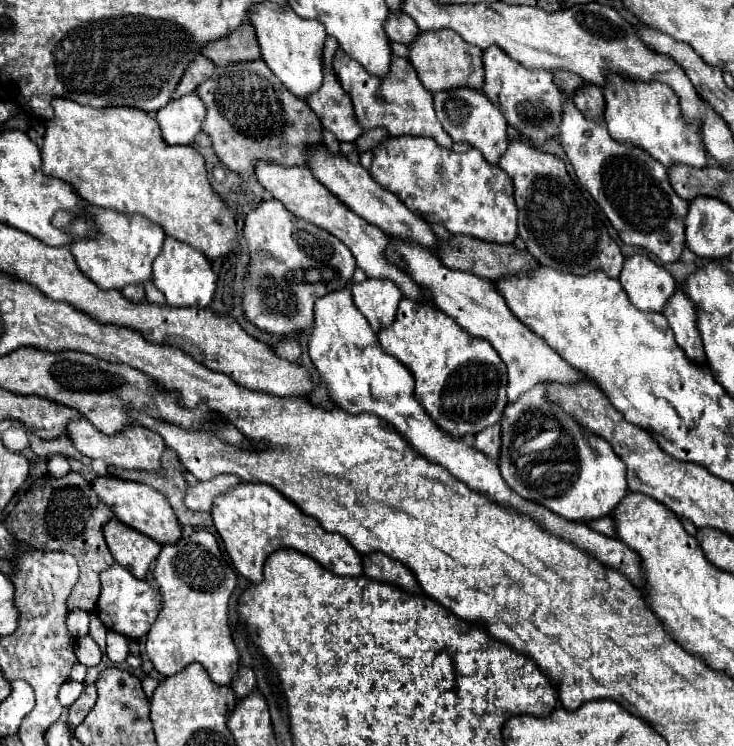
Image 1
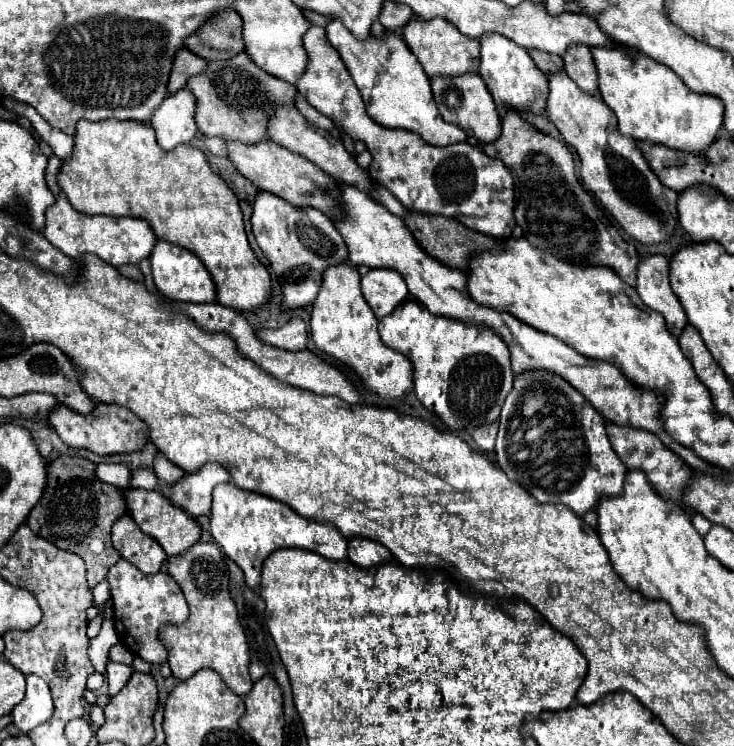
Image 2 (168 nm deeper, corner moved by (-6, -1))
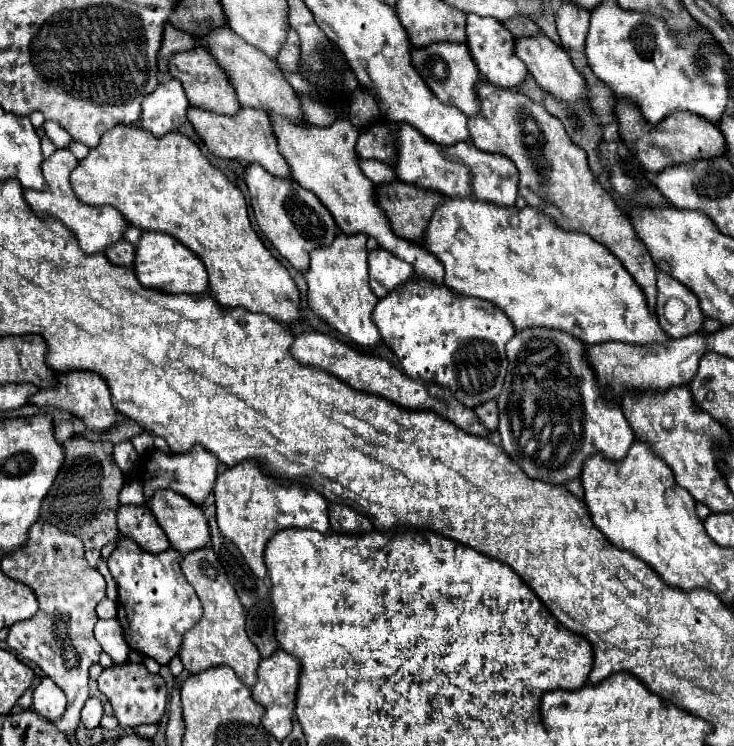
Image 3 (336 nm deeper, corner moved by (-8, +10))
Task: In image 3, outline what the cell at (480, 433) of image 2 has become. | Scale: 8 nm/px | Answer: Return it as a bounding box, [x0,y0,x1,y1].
[475,401,497,431]

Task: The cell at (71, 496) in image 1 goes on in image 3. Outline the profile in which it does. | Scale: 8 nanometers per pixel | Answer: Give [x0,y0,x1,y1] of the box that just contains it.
[41,439,125,565]

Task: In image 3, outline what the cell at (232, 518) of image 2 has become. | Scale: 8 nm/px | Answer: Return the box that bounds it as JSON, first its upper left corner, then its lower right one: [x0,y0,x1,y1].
[215,461,329,579]

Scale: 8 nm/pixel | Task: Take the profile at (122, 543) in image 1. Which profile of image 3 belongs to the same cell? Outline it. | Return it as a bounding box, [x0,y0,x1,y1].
[117,505,169,553]

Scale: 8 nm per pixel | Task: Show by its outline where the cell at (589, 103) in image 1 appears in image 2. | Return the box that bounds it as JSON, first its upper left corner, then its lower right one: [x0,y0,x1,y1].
[563,44,599,96]

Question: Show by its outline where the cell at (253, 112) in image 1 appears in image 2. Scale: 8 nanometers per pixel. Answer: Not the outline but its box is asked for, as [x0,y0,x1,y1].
[187,54,297,144]

